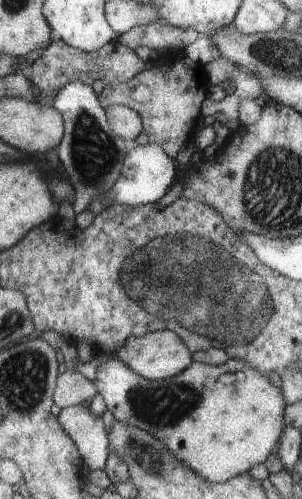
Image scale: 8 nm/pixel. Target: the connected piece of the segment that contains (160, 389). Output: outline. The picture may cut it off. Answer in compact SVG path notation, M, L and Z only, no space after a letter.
M108 357L96 369L94 387L104 399L106 411L112 413L114 421L146 431L154 439L162 441L178 461L182 461L208 483L224 483L236 475L248 473L254 465L264 463L278 445L284 431L284 395L268 381L268 377L238 359L226 359L218 367L192 361L182 373L170 379L146 381L124 367L118 359Z

